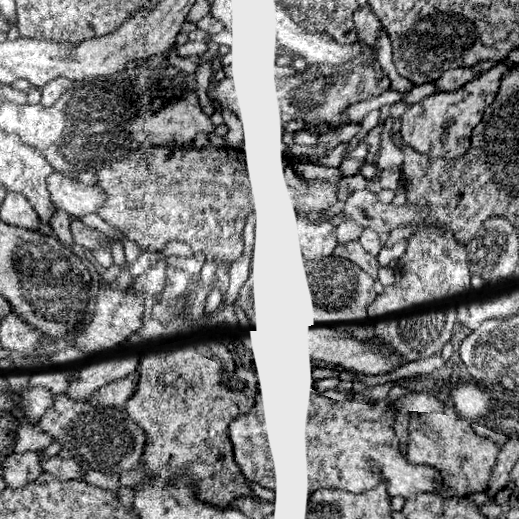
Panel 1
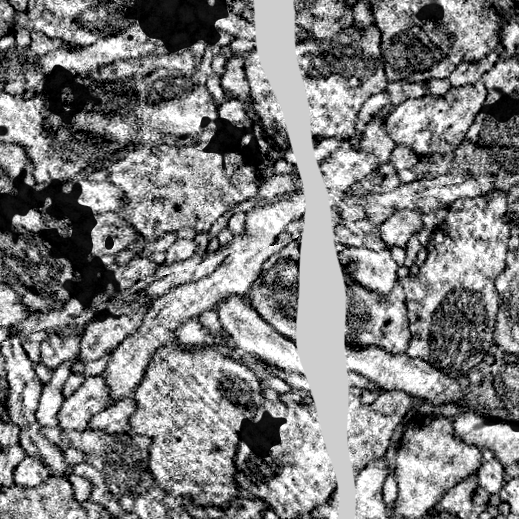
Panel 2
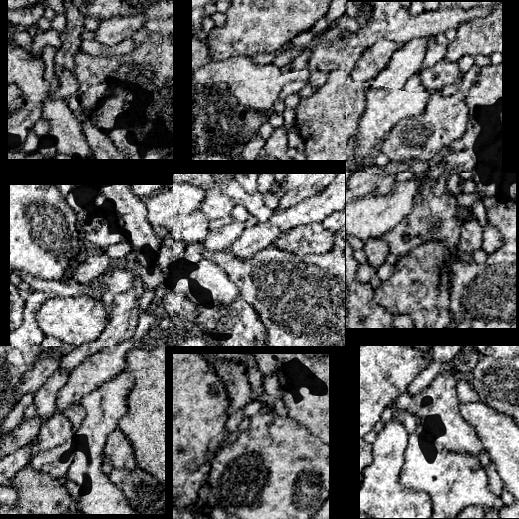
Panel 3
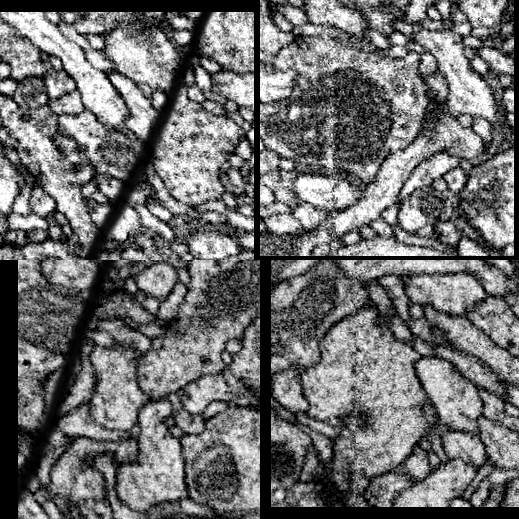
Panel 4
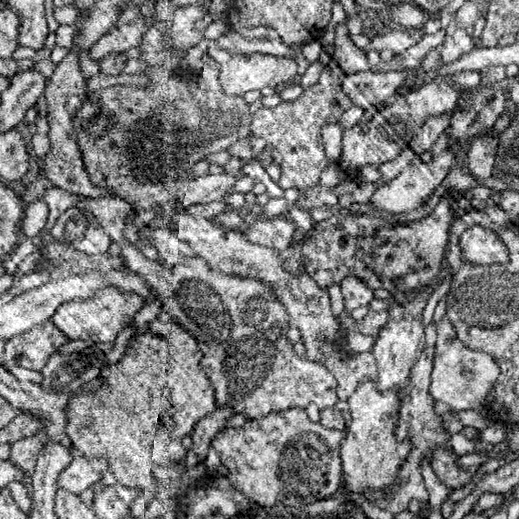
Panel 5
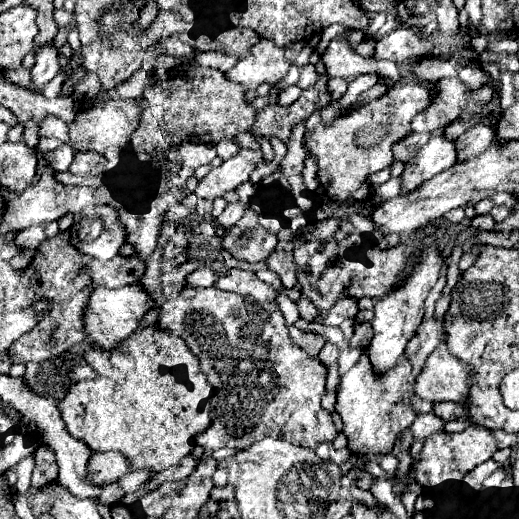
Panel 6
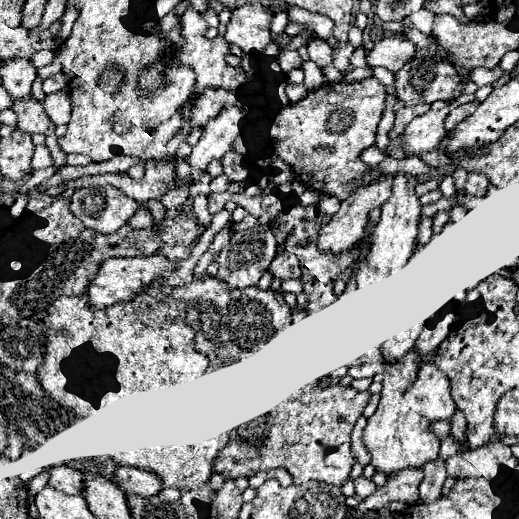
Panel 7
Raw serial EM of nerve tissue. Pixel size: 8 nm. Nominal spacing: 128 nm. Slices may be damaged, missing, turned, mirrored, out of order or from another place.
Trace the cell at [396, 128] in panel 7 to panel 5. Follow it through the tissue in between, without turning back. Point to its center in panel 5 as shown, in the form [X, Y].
[391, 170]

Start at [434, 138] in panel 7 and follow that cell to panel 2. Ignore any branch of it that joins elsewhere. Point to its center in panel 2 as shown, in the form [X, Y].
[378, 272]

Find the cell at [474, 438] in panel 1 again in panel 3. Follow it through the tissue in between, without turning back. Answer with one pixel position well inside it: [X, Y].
[453, 482]

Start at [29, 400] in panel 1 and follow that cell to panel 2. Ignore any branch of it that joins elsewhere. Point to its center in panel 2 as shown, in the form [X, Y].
[47, 414]

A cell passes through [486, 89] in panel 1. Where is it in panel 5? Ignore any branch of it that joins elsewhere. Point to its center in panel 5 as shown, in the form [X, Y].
[389, 135]

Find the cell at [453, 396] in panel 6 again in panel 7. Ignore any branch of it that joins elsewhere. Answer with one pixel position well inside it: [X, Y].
[431, 398]

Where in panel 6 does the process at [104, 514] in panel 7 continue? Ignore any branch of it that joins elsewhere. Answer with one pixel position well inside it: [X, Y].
[72, 454]

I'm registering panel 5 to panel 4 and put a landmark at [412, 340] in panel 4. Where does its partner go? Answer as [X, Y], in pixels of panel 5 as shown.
[112, 367]

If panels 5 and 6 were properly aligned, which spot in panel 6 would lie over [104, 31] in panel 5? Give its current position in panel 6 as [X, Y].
[110, 31]

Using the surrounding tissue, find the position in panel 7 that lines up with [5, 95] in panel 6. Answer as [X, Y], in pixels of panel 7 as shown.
[7, 82]

